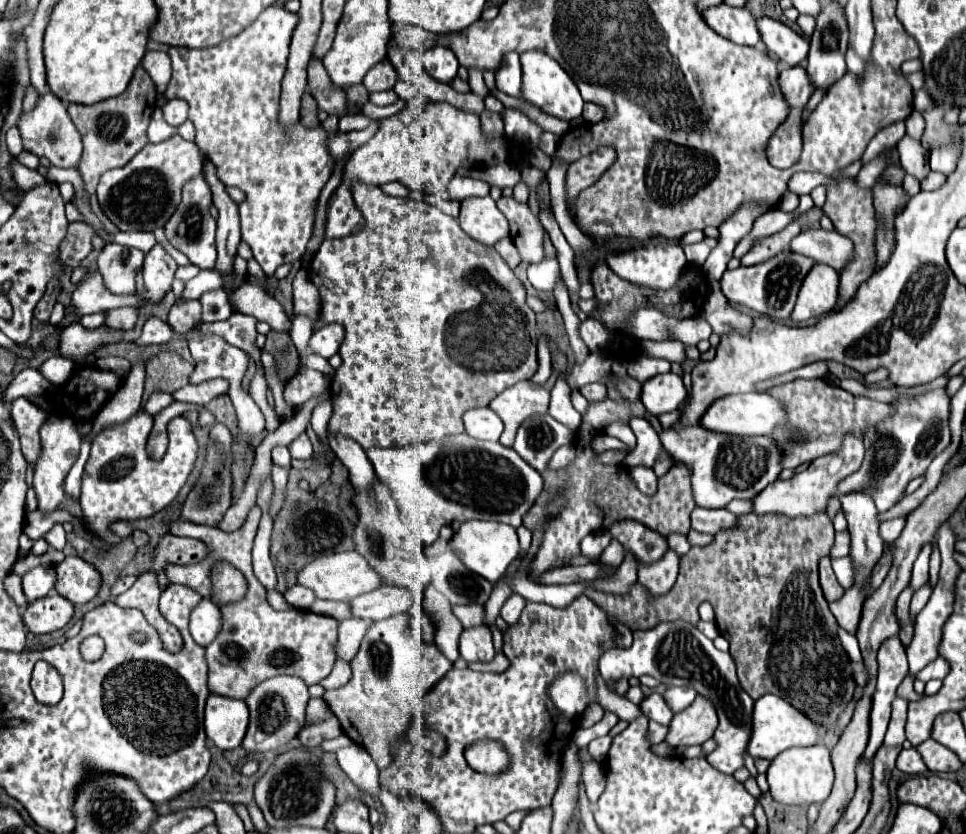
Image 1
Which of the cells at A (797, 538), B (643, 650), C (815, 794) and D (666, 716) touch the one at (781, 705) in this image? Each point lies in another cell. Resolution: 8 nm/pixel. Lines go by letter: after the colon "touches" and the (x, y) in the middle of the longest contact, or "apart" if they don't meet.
A: touches (794, 706)
B: touches (752, 726)
C: touches (796, 746)
D: apart

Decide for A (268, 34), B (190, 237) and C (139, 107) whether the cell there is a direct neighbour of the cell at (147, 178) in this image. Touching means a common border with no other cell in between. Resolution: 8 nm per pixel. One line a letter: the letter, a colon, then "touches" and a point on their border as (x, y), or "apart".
A: touches (199, 148)
B: touches (181, 197)
C: touches (118, 167)

